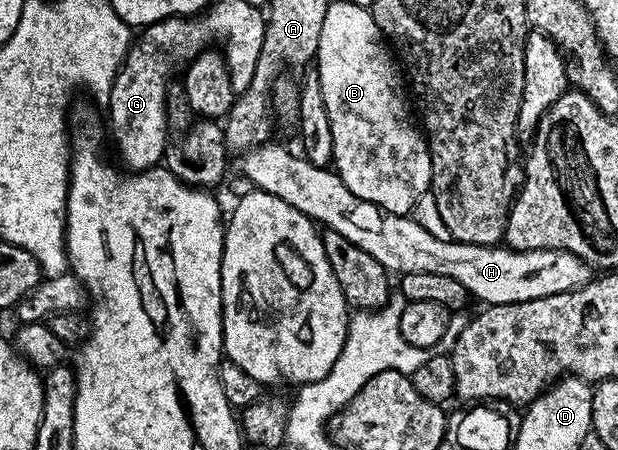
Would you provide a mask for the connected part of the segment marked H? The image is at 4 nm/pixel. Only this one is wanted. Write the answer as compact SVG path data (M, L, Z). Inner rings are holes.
M276 143L260 144L241 155L244 157L240 160L240 172L252 183L249 185L282 198L282 202L294 206L317 225L326 224L327 229L342 234L342 238L350 238L350 242L362 246L370 258L378 258L389 273L446 274L446 278L462 282L469 297L476 299L477 296L484 306L530 302L550 294L572 292L594 279L592 265L566 250L531 248L516 252L507 246L460 244L451 238L434 238L434 234L411 215L385 212L374 202L358 198L331 167L311 164L303 155L295 156Z

